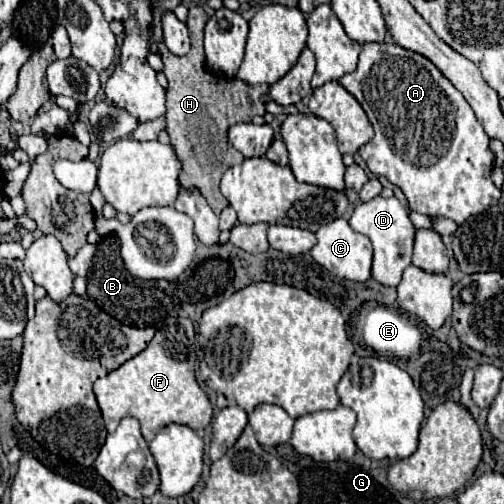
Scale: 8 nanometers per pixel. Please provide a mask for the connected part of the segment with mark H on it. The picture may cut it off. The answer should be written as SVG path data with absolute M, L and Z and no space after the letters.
M191 7L187 29L191 37L191 51L183 57L177 57L173 53L167 53L167 47L159 43L159 53L165 63L165 77L169 81L167 91L167 133L171 137L171 145L175 147L175 153L179 161L183 163L181 171L181 187L185 191L191 191L191 187L199 187L199 193L207 199L215 215L219 215L229 201L219 191L219 181L223 173L231 167L241 163L245 157L229 149L227 143L227 107L225 107L225 95L219 85L219 79L215 73L205 69L205 53L203 53L203 29L209 15L203 7Z

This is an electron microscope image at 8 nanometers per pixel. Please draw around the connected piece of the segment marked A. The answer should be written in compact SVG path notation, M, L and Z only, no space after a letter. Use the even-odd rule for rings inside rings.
M369 43L363 45L361 49L357 69L341 77L339 83L361 103L375 129L375 137L359 149L363 161L367 163L371 173L389 179L405 193L411 211L433 219L449 217L457 225L463 225L467 217L477 215L479 211L485 211L487 207L499 203L501 189L497 189L495 183L491 181L495 157L489 149L489 135L483 131L483 123L479 123L465 97L451 85L447 77L443 77L443 73L429 59L415 51L407 51L395 43L393 45ZM431 123L433 123L433 157L429 149Z

